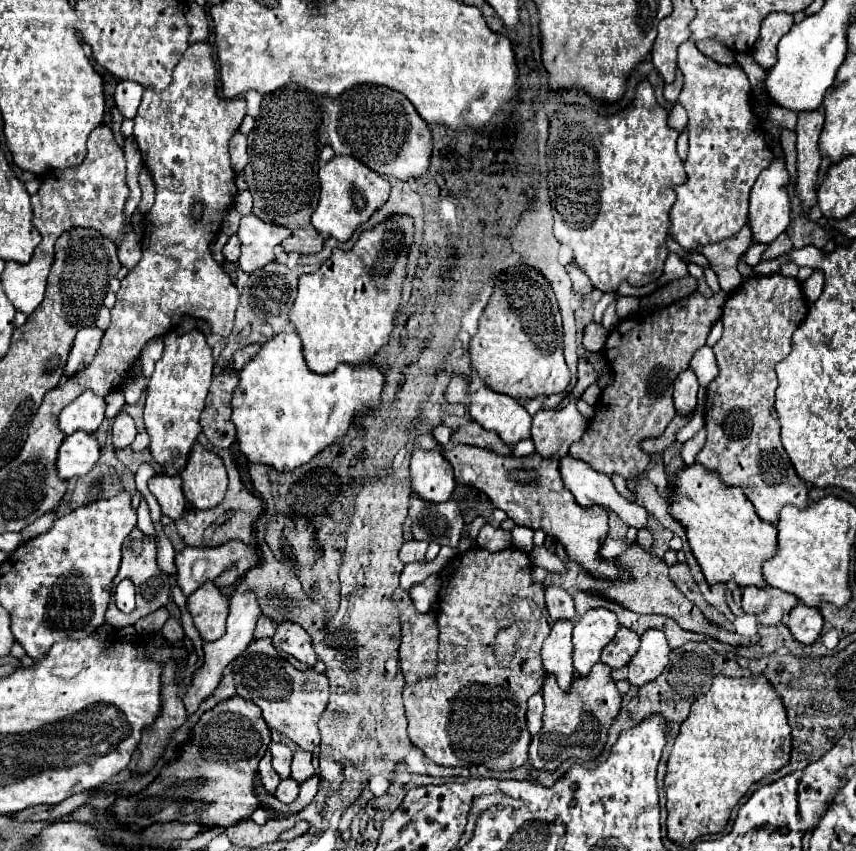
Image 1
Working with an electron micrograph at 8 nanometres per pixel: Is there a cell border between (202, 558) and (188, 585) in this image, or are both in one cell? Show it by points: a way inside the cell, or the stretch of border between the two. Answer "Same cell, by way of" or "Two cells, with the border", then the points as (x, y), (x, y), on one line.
Same cell, by way of (187, 564)

